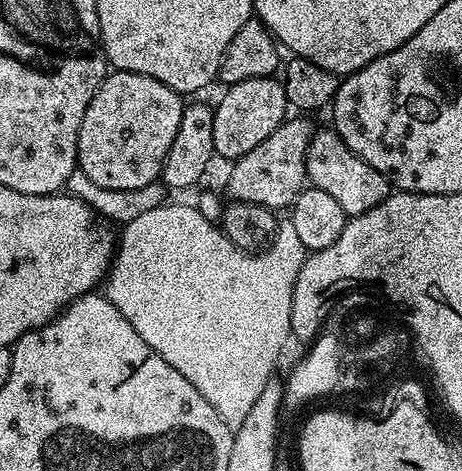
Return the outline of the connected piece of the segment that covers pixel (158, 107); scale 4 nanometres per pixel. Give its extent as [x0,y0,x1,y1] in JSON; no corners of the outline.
[77,70,183,188]

